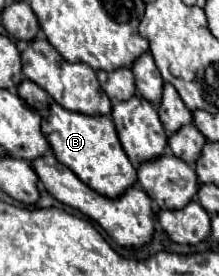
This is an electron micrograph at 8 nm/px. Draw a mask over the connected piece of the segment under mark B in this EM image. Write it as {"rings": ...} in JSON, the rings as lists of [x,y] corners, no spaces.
{"rings":[[[53,103],[49,109],[49,119],[43,123],[43,133],[47,135],[59,163],[67,165],[85,185],[97,193],[103,193],[103,197],[119,197],[123,189],[131,189],[131,185],[137,183],[137,171],[119,145],[115,125],[109,117],[73,113]]]}

